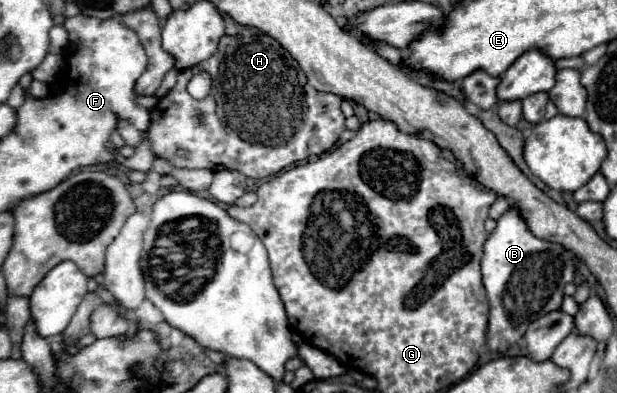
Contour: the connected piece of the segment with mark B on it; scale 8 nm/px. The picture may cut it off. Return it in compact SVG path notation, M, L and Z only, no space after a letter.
M510 208L500 220L496 230L488 236L482 256L482 278L490 304L486 346L492 352L506 352L516 344L528 324L542 314L558 310L562 304L562 290L574 280L572 252L564 246L536 238L516 208Z

